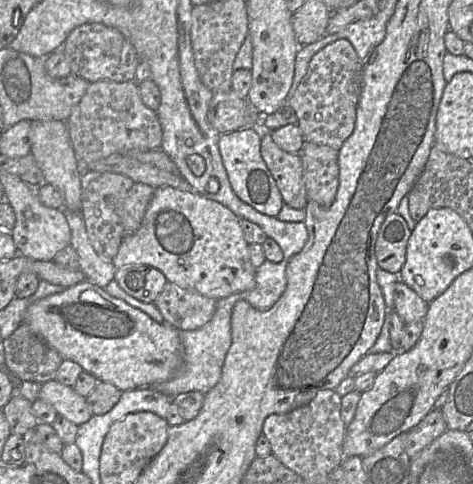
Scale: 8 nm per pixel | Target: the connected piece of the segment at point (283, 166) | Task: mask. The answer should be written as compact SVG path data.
M261 130L261 155L274 177L284 203L304 209L309 201L299 153L282 150L272 139L271 132Z

